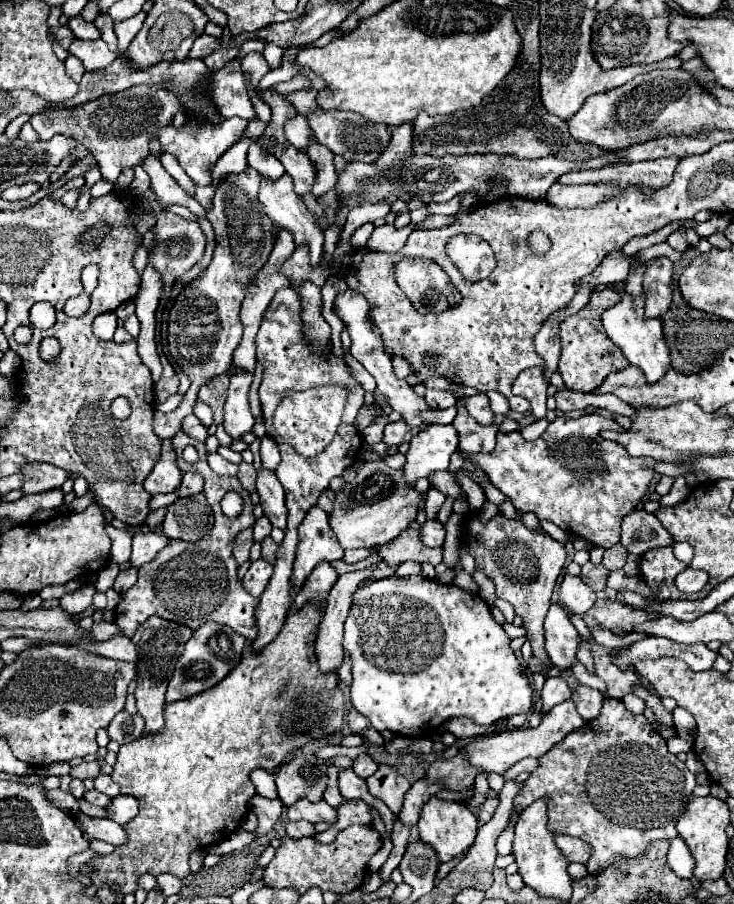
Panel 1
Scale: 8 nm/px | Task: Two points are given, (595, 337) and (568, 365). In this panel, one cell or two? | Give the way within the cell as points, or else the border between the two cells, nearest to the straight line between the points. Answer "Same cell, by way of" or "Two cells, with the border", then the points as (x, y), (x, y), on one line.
Same cell, by way of (582, 351)

